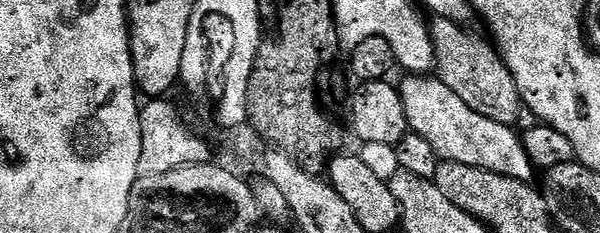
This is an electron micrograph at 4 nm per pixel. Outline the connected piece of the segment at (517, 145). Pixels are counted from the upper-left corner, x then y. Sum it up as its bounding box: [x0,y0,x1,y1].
[399,76,534,183]

